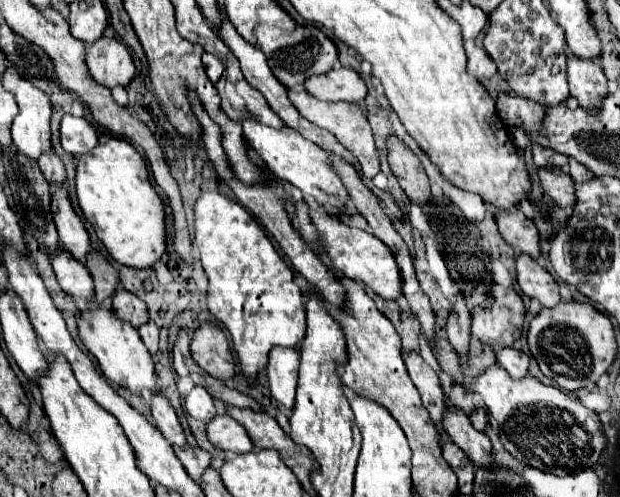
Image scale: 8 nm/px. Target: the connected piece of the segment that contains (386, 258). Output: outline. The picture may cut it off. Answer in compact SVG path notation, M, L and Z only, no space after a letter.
M311 210L311 216L313 216L313 224L317 224L317 230L321 232L321 244L325 244L325 252L329 252L329 258L333 260L333 268L341 270L351 280L357 280L363 286L371 288L383 300L403 298L401 270L395 262L395 256L379 238L345 224L337 224L337 220L333 220L333 216L329 216L325 210L317 210L317 212Z

